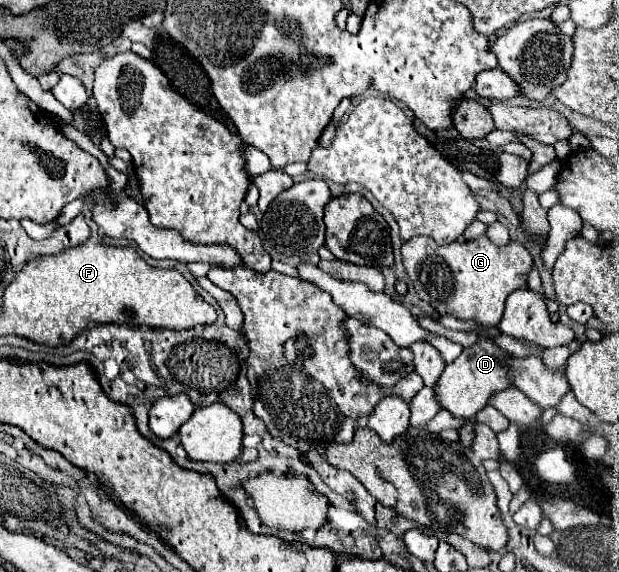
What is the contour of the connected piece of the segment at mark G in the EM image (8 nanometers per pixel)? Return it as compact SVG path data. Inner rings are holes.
M418 236L402 244L402 264L420 300L430 304L442 316L496 326L504 314L506 298L514 290L526 286L532 256L518 240L510 240L506 246L496 246L490 238L482 236L472 242L438 246L432 238Z

